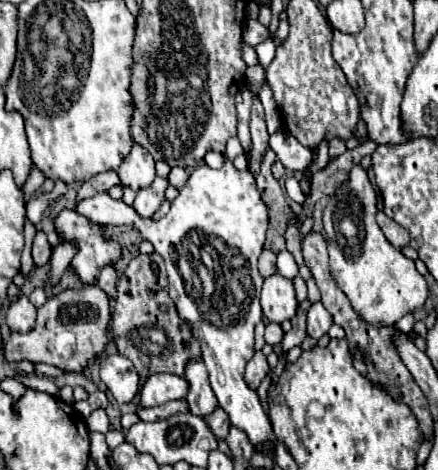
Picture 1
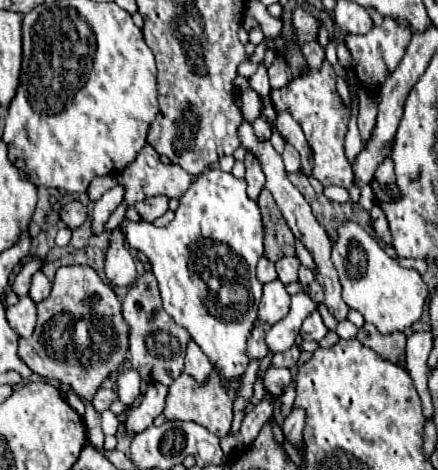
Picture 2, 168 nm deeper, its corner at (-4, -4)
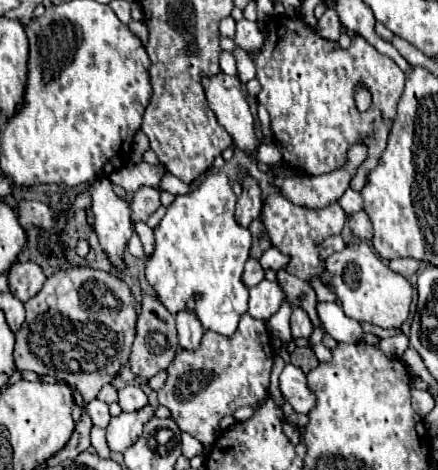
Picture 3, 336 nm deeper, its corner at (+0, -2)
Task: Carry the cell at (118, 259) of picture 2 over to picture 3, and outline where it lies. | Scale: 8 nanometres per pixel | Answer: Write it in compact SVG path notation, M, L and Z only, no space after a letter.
M108 178L94 180L88 190L92 194L94 230L100 244L108 258L116 266L122 266L122 254L134 232L134 224L130 220L130 200L116 196Z

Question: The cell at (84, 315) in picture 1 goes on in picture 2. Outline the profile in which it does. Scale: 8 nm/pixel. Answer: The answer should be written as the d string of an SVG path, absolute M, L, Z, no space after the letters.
M66 266L56 272L50 296L38 302L36 308L38 324L34 334L18 340L20 360L36 374L60 380L86 400L92 400L108 374L122 366L128 350L122 304L114 290L90 266Z

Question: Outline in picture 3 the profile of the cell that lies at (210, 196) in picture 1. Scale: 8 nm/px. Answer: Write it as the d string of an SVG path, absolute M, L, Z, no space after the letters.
M216 172L202 176L202 182L190 194L176 196L176 200L168 206L164 220L154 230L156 250L150 258L146 258L146 278L158 292L166 310L174 314L182 308L192 308L204 330L214 330L224 336L232 336L236 332L240 316L248 310L248 288L242 284L242 268L250 258L252 236L248 228L236 224L234 206L236 194L232 192L226 174Z

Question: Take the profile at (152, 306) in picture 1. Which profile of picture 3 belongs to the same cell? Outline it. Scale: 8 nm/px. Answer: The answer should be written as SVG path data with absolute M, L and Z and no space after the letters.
M144 294L142 306L140 306L140 316L136 324L136 340L132 344L132 354L130 354L130 368L136 376L140 378L152 378L156 376L162 368L168 368L174 360L174 354L178 350L178 336L176 336L176 326L174 326L174 316L162 308L162 304L154 298Z

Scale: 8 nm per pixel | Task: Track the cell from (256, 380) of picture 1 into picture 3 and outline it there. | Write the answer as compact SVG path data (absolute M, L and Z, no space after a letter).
M294 364L284 366L280 374L280 390L296 412L310 412L316 406L316 394L308 388L306 374Z

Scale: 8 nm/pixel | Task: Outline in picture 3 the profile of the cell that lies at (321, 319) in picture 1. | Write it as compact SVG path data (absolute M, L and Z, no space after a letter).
M294 308L290 318L290 330L292 330L292 338L308 338L312 334L314 326L306 316L306 312L302 312L302 308Z

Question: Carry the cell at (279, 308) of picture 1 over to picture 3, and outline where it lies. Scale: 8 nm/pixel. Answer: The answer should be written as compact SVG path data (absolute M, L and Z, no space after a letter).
M262 280L254 288L250 288L248 314L260 320L268 320L280 308L282 302L284 302L284 296L278 284L270 280Z

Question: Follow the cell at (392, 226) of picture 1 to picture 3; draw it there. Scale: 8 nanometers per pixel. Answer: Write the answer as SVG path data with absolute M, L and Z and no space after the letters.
M364 210L356 212L354 216L348 218L348 226L352 230L352 234L360 240L368 240L370 242L370 236L372 236L372 228L370 228L370 218L366 216Z

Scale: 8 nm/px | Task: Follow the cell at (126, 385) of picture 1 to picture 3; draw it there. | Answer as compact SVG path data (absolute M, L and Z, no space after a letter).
M124 386L120 390L118 400L120 400L120 406L124 412L138 412L144 406L148 406L148 398L142 392L142 388L138 388L138 386Z

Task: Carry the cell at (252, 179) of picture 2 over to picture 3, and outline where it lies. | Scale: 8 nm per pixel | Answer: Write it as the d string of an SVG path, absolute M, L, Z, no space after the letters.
M246 176L244 182L242 182L242 194L236 202L234 218L240 226L248 228L250 222L260 216L260 212L262 212L262 196L260 196L258 182L252 180L250 176Z

